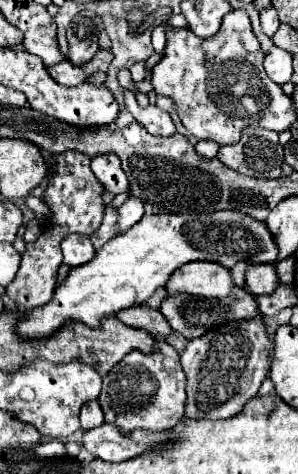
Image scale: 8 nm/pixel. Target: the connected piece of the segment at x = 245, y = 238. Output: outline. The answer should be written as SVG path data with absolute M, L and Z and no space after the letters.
M240 211L144 215L132 229L110 239L88 265L70 269L70 275L58 285L48 305L24 311L24 319L18 323L18 333L24 339L44 339L56 333L68 319L96 327L102 317L110 317L120 309L144 305L158 287L166 285L178 267L192 261L214 261L226 269L232 269L238 261L274 265L278 261L278 245L264 221Z

